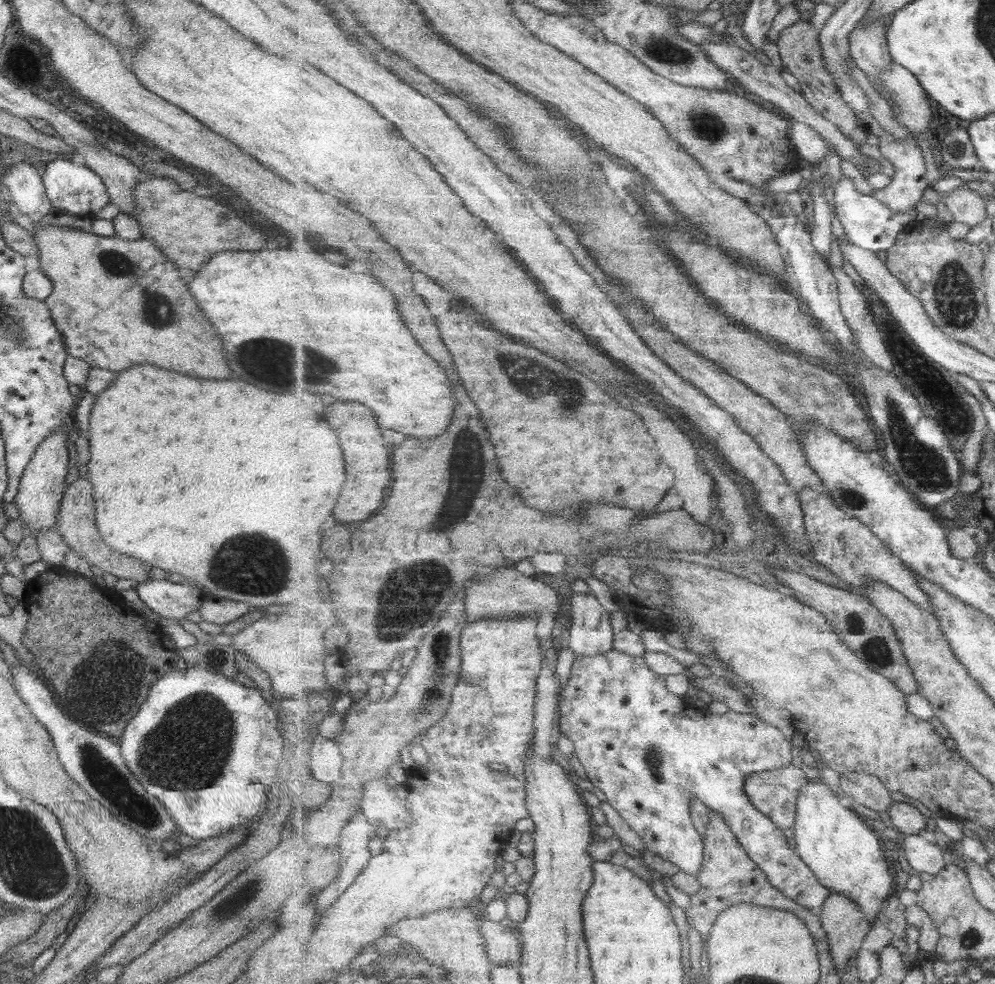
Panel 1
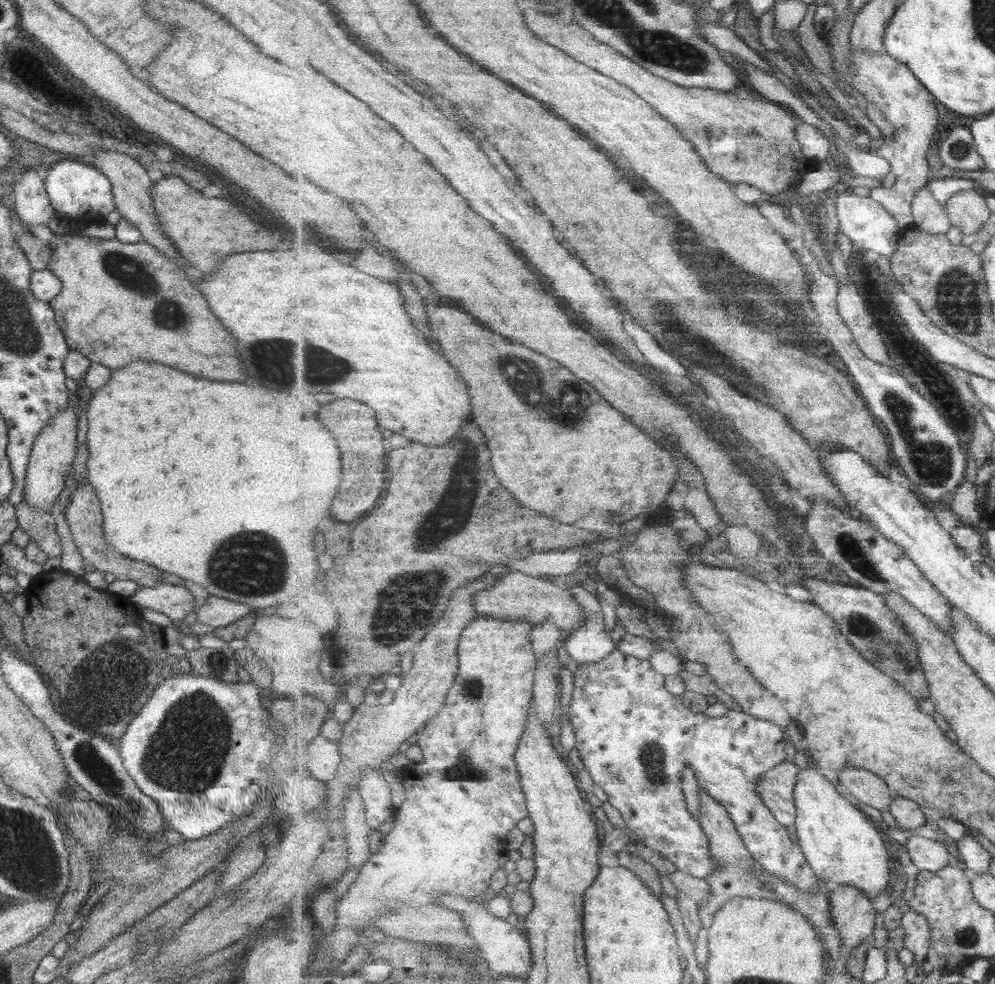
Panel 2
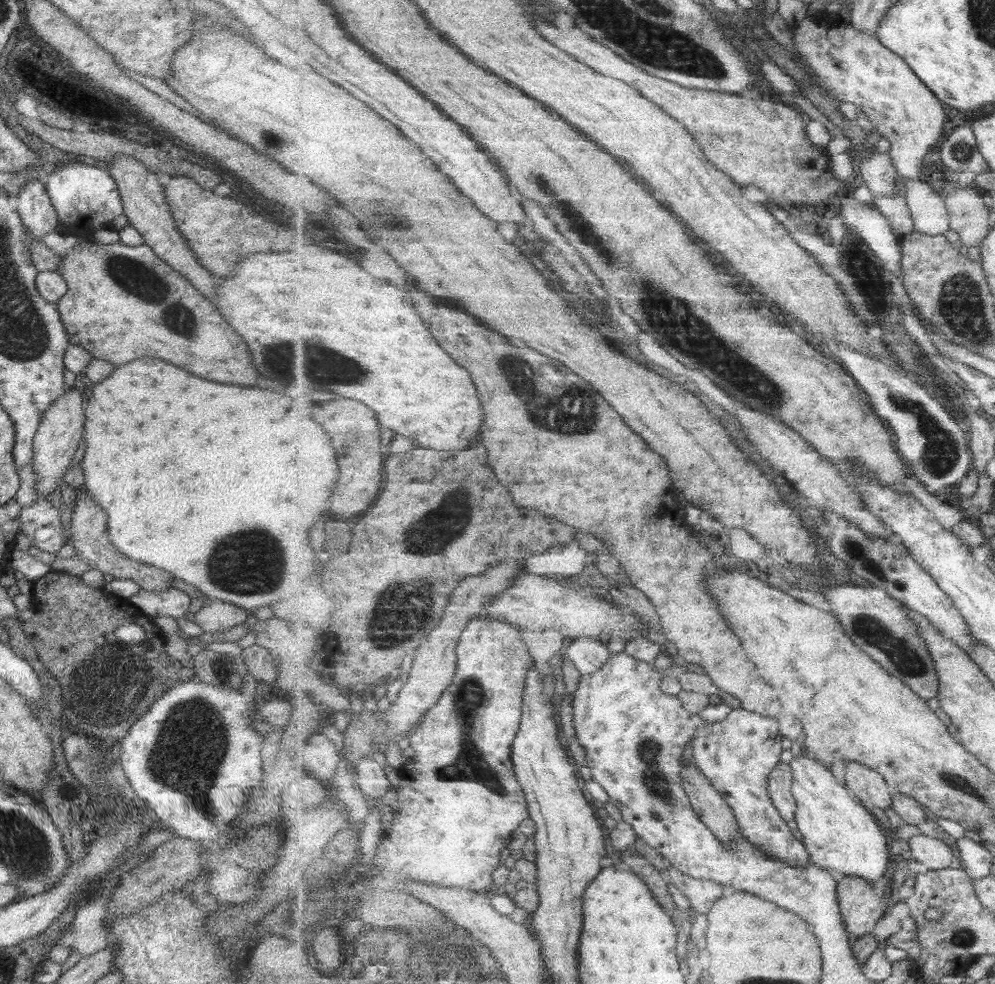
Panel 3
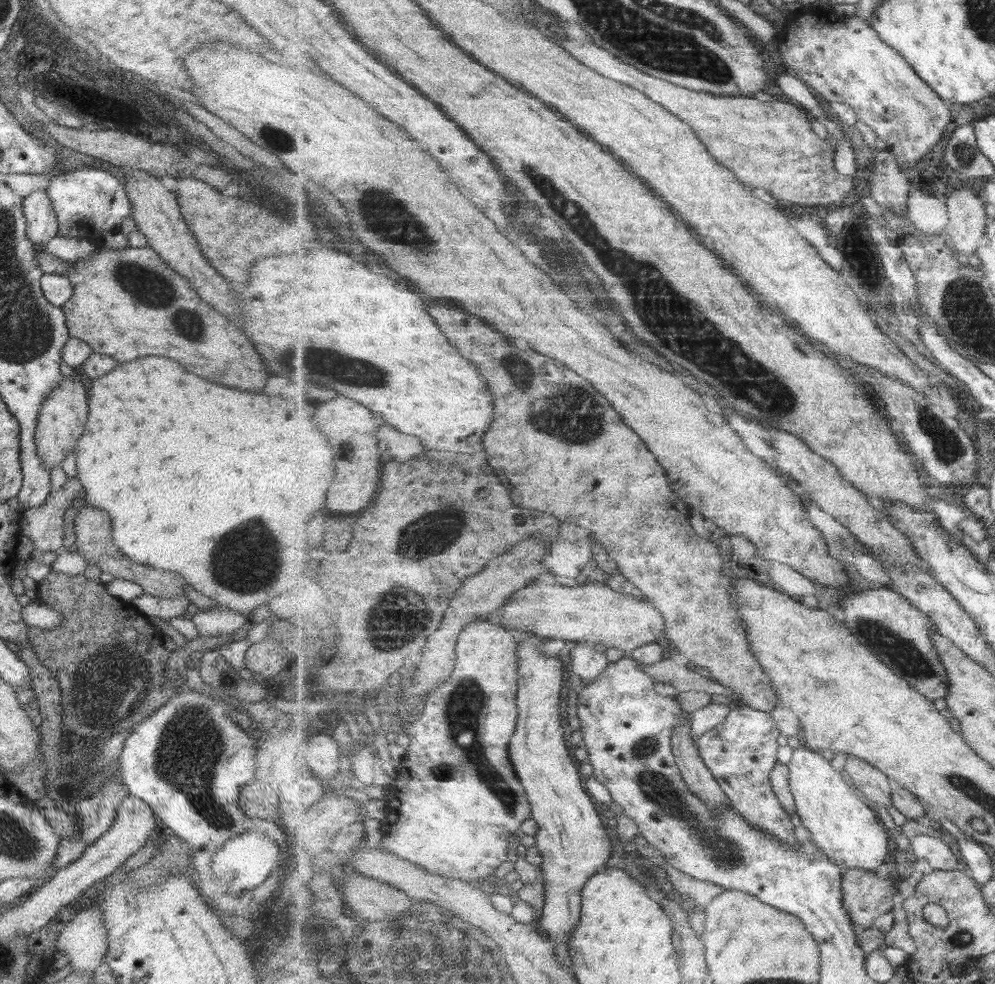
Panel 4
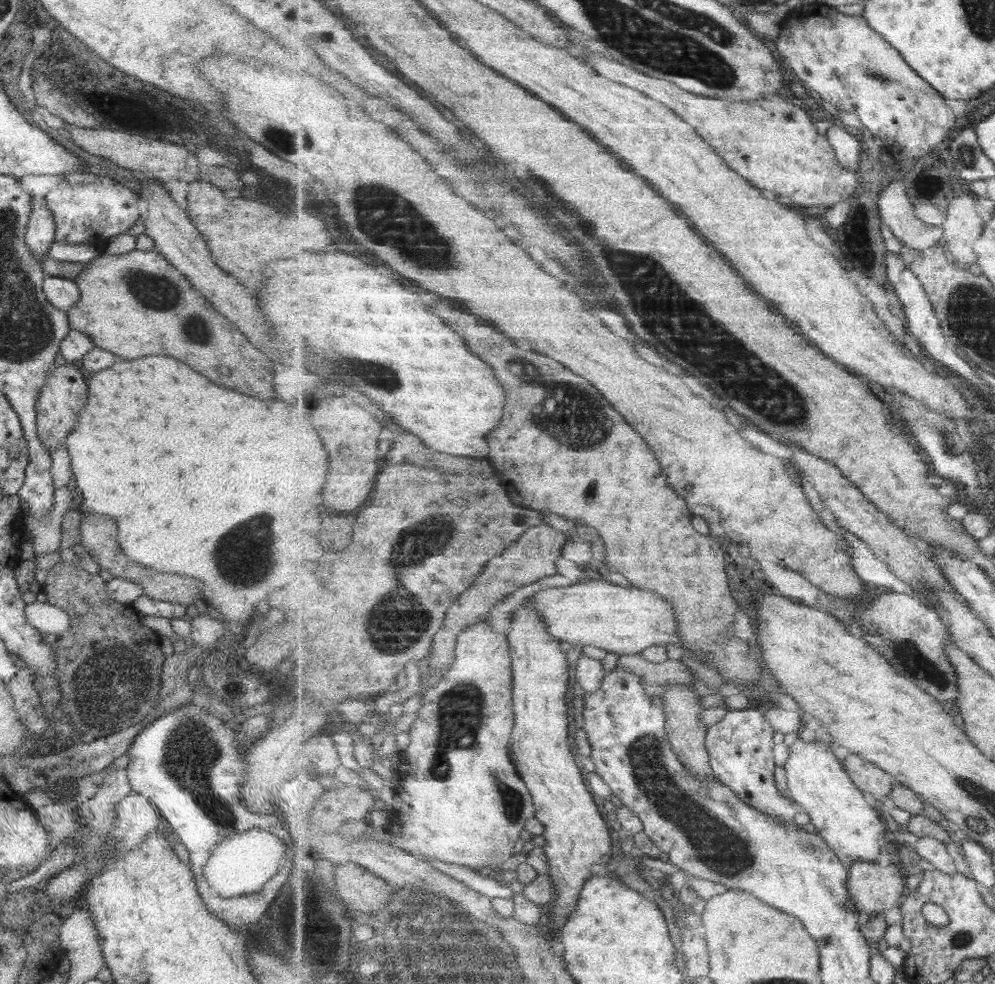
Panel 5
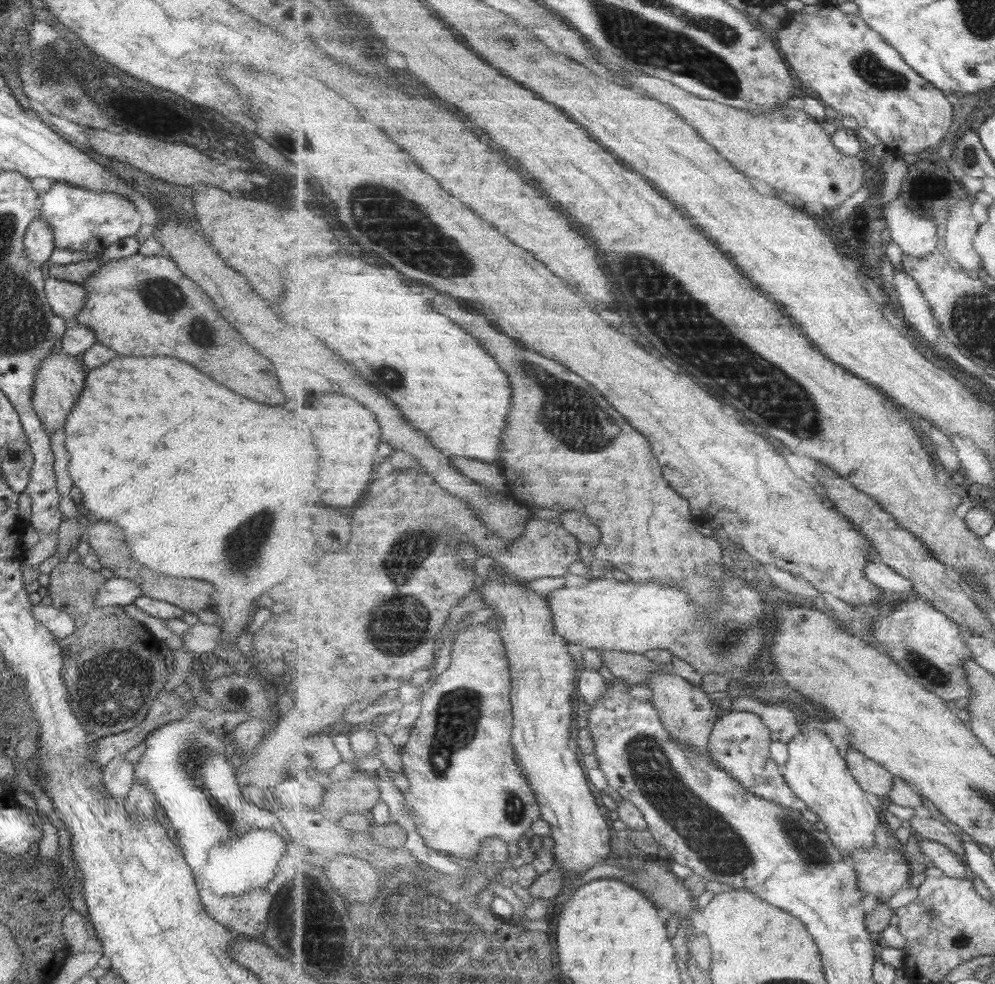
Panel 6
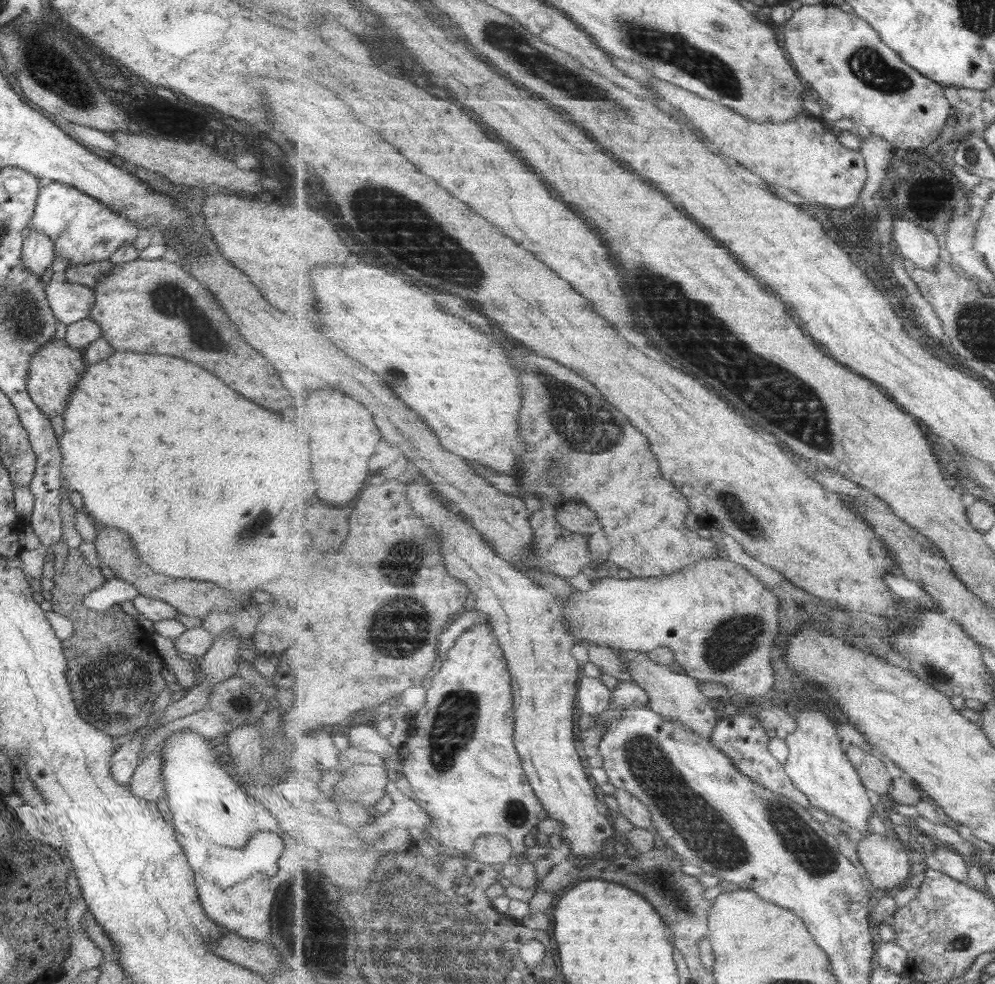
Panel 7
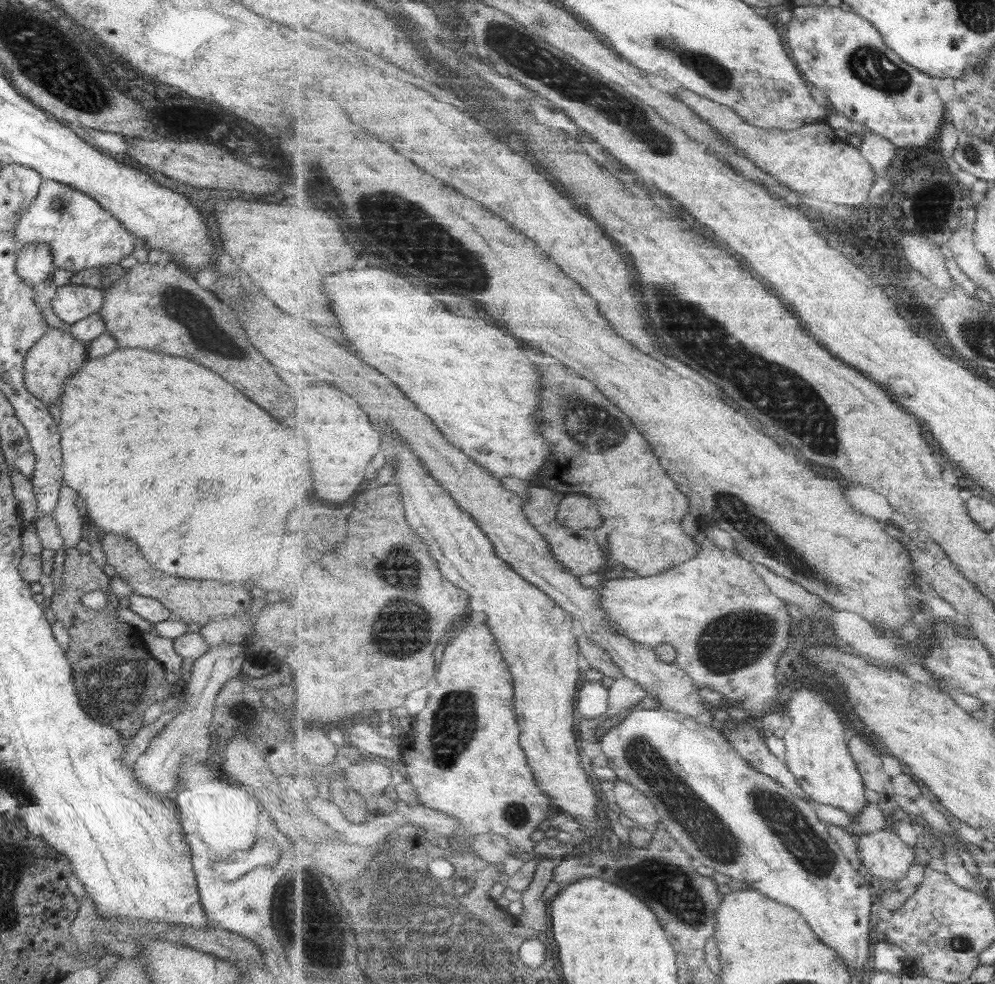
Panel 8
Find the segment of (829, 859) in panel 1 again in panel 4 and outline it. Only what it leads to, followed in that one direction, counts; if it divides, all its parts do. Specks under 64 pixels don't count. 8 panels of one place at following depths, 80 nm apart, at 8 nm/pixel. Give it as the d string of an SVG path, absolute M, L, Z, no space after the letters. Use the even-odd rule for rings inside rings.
M802 742L794 749L788 767L791 770L792 793L796 798L796 814L802 826L810 831L812 841L837 867L844 871L863 868L877 873L881 864L887 860L888 830L881 823L874 807L864 800L846 775L835 770L829 761L825 755L812 751Z

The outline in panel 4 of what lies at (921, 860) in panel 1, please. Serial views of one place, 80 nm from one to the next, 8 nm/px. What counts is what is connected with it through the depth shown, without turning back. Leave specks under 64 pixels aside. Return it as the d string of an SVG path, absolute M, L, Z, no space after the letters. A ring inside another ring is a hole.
M920 834L909 842L915 859L924 859L932 870L957 870L962 861L957 850L952 849L943 839Z

